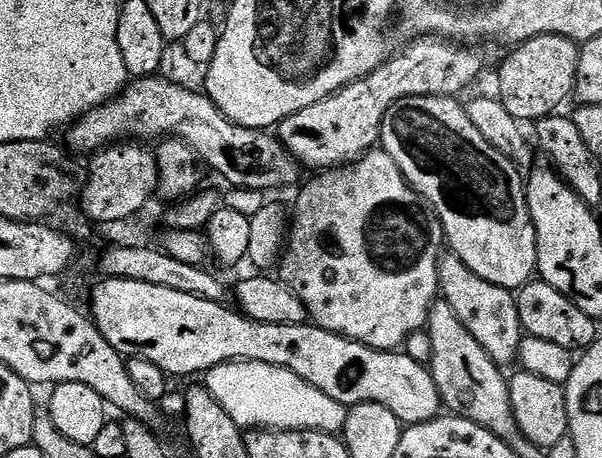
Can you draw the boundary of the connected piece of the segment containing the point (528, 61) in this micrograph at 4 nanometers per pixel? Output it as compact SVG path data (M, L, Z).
M538 35L529 41L519 42L513 49L516 50L498 65L502 83L499 101L521 123L535 123L543 117L553 116L559 110L556 108L567 97L573 96L580 45L562 35Z

